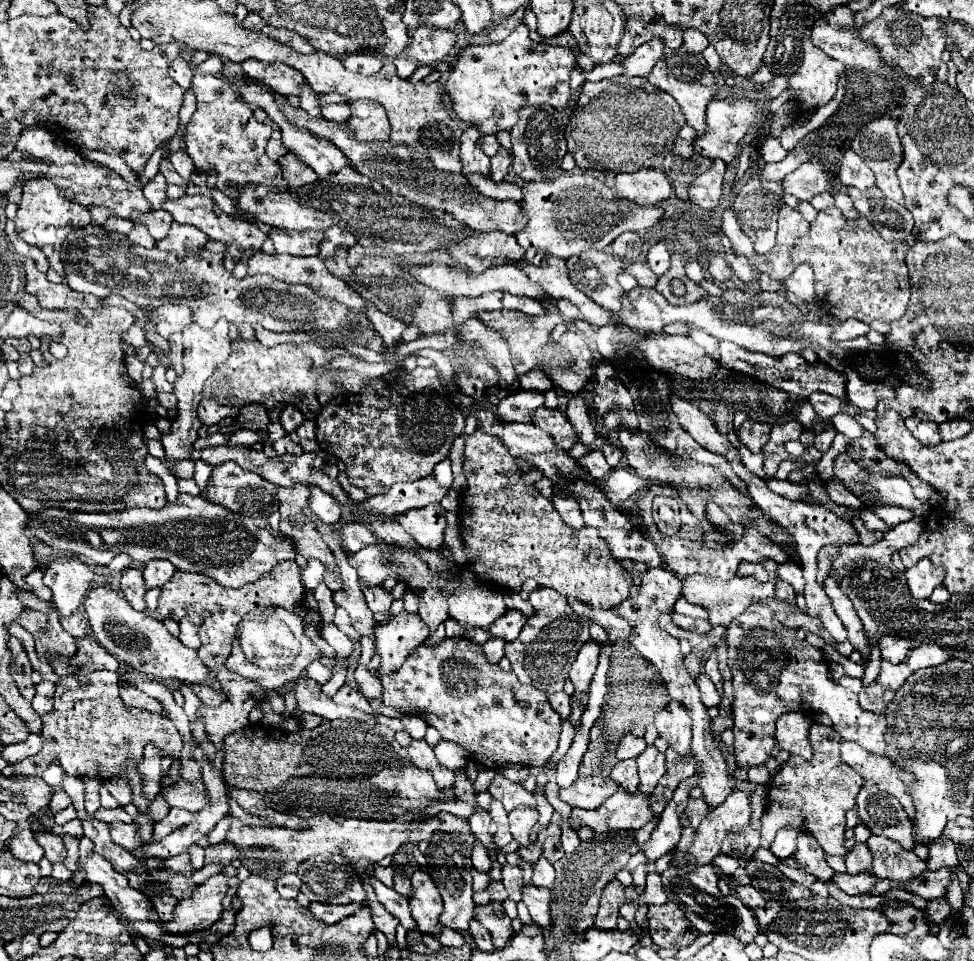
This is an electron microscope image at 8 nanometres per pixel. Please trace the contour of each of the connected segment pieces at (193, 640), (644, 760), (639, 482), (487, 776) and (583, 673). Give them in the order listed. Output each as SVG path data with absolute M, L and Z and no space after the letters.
M188 614L180 620L180 640L182 644L198 650L200 648L200 638L198 638L198 628L202 624L202 618L198 614Z
M646 746L646 750L636 758L636 766L638 766L638 776L640 776L638 792L642 792L644 796L650 796L666 772L664 756L654 746Z
M616 468L612 470L612 474L608 476L606 484L602 486L602 492L606 494L606 498L618 506L620 502L628 500L632 494L644 490L644 480L638 478L634 472L628 472L624 468Z
M487 768L487 771L479 773L477 780L474 781L474 789L477 792L485 791L494 777L494 770Z
M592 638L580 648L580 652L576 656L576 662L572 664L572 670L570 670L570 680L576 686L574 696L580 694L580 692L584 692L588 688L588 684L592 682L594 670L598 666L598 652L600 652L600 646Z

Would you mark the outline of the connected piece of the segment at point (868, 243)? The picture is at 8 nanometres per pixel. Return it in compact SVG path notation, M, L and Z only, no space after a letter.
M830 206L818 212L818 216L810 222L810 230L804 234L804 238L796 240L792 248L792 260L794 266L800 266L800 262L804 262L814 270L816 304L826 310L828 316L836 316L838 320L856 318L860 322L894 322L904 315L910 298L910 278L904 262L908 250L910 244L882 240L878 230L866 218L846 220L836 206Z

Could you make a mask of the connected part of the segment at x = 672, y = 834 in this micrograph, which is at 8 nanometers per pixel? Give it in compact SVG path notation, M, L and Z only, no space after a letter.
M696 774L690 776L688 780L684 780L672 800L668 802L666 810L662 812L660 816L660 822L656 824L656 828L652 830L650 834L650 840L646 844L640 846L640 852L646 856L646 864L650 862L656 862L658 858L662 858L666 852L670 852L670 848L674 848L678 842L680 842L680 832L682 832L682 826L680 826L680 814L682 814L682 808L688 800L688 794L690 794L690 788L696 786L698 778Z

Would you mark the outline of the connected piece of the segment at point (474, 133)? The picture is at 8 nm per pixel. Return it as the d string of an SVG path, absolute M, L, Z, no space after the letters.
M466 128L460 144L460 162L462 174L480 174L490 176L490 158L480 152L480 132L476 128Z

